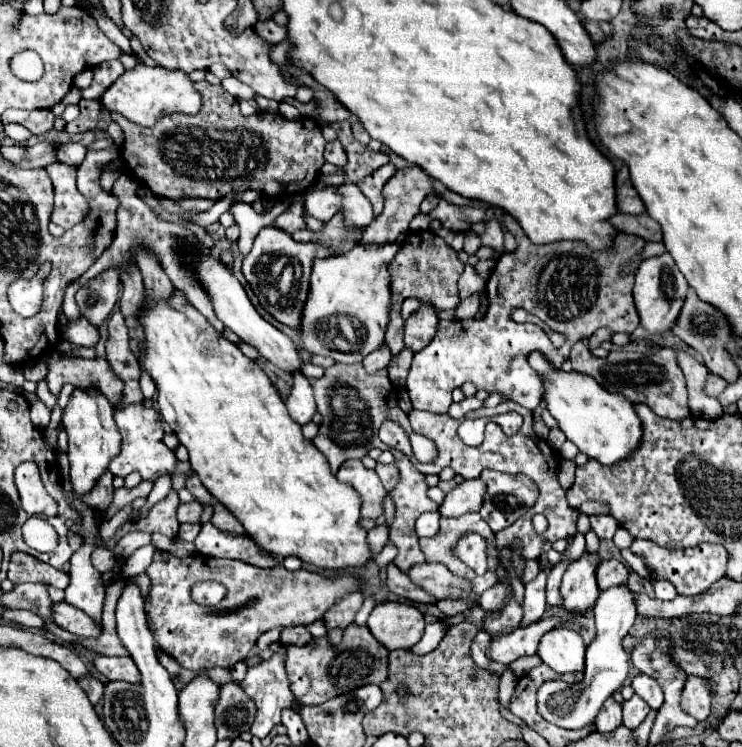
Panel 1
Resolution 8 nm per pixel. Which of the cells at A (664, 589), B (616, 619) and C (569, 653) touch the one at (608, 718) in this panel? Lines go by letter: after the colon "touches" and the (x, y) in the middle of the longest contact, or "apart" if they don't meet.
A: apart
B: touches (601, 709)
C: apart

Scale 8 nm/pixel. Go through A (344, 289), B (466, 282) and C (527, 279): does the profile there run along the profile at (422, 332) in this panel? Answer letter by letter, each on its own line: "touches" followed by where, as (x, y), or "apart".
A: apart
B: apart
C: touches (430, 338)

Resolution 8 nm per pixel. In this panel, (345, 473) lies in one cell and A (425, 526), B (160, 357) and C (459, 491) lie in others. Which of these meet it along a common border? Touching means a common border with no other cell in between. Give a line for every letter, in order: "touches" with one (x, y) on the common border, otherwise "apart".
A: apart
B: touches (354, 489)
C: apart

